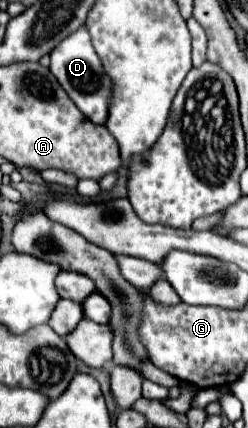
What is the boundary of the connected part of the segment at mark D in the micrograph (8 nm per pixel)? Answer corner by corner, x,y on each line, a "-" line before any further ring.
80,27
76,33
66,37
62,43
54,47
50,53
50,71
58,79
58,83
64,87
64,91
72,97
76,107
98,125
106,123
108,117
108,103
110,103
110,79
104,75
104,69
98,61
98,55
94,53
94,47
90,43
90,35
86,33
86,27

